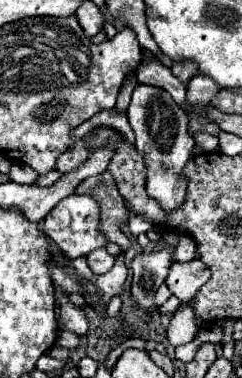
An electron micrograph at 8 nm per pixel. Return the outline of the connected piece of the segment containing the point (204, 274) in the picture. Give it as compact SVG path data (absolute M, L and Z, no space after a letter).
M195 258L191 262L175 262L169 272L169 290L181 300L181 302L191 302L195 294L201 290L201 286L211 278L207 266Z

